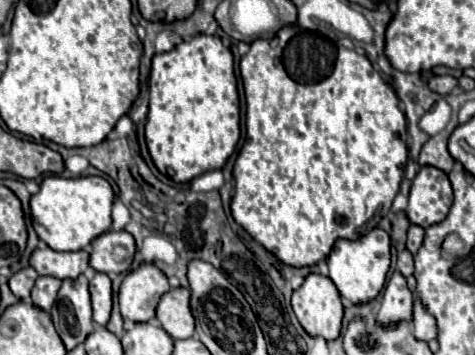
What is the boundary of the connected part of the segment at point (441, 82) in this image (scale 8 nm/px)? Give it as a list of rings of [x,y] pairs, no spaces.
[[[451,75],[431,77],[431,79],[429,79],[429,89],[431,89],[431,91],[437,91],[439,95],[449,95],[455,87],[457,87],[457,79],[451,77]]]

